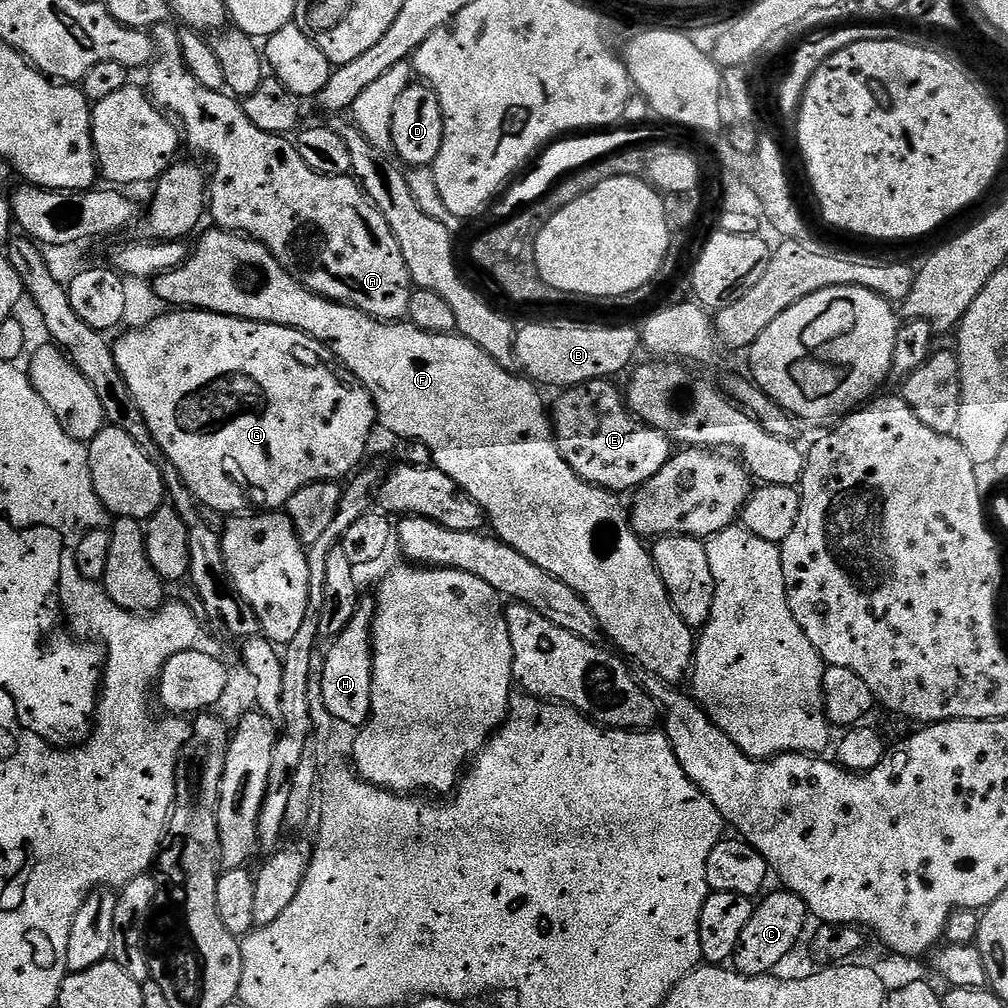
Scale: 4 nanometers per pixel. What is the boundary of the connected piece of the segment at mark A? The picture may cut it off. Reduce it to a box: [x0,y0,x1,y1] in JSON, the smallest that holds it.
[146,23,414,321]

